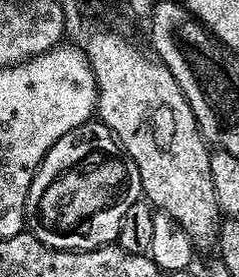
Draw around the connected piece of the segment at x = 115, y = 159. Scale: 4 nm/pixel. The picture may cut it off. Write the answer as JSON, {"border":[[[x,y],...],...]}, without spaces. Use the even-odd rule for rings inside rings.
{"border":[[[100,119],[84,121],[79,127],[67,131],[63,139],[47,151],[37,168],[37,174],[29,188],[25,200],[25,224],[28,232],[38,237],[51,249],[68,249],[70,251],[88,251],[99,249],[103,245],[116,242],[119,235],[119,223],[131,203],[142,200],[143,183],[135,163],[125,153],[121,142],[114,137],[110,129]]]}

